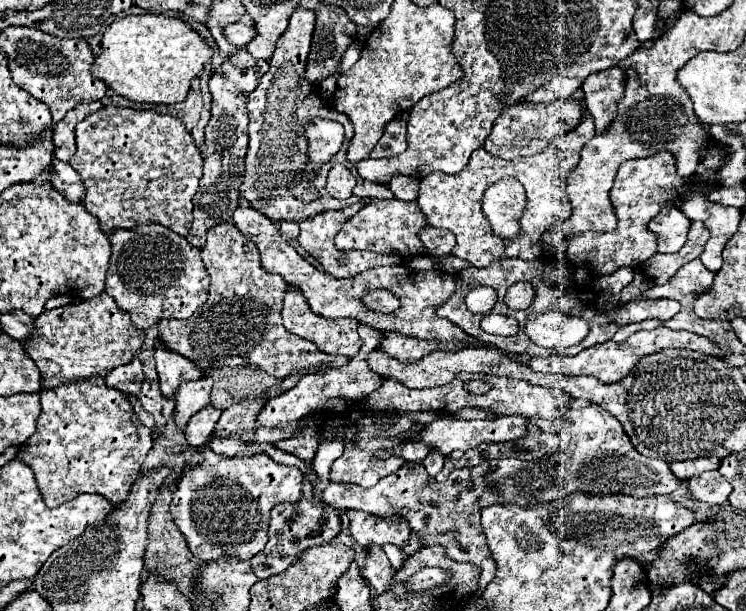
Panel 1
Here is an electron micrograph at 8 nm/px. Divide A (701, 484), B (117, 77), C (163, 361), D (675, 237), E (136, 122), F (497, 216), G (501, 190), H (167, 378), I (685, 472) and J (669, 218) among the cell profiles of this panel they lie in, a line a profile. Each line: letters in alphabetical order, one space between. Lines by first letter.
A
B
C H
D J
E
F G
I

